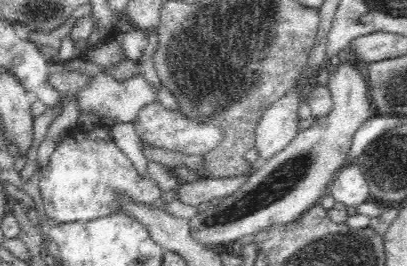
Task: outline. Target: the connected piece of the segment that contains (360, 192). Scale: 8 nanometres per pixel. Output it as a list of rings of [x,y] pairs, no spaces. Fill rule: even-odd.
[[[352,162],[344,166],[329,185],[328,192],[335,201],[347,207],[357,208],[370,201],[369,183],[361,172],[360,165]]]

